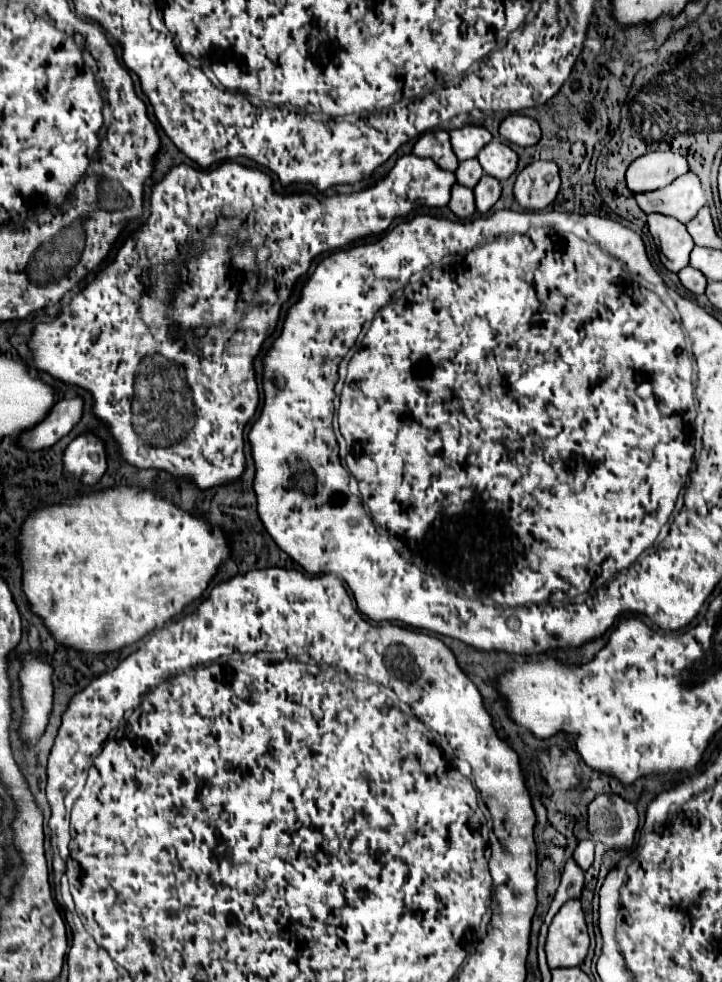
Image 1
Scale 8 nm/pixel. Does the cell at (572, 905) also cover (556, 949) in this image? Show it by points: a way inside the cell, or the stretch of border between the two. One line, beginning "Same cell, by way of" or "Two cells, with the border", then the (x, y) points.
Same cell, by way of (556, 942)

